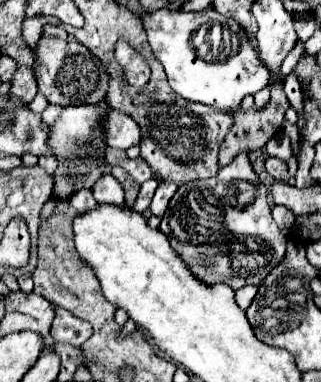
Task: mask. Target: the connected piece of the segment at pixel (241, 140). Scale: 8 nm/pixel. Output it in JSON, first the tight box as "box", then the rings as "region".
{"box":[220,86,288,166],"region":[[[274,86],[272,98],[264,108],[252,110],[234,110],[234,126],[228,132],[220,146],[220,166],[226,166],[240,152],[250,152],[262,148],[274,134],[280,132],[284,122],[284,112],[288,110],[288,98],[282,92],[282,86]]]}

